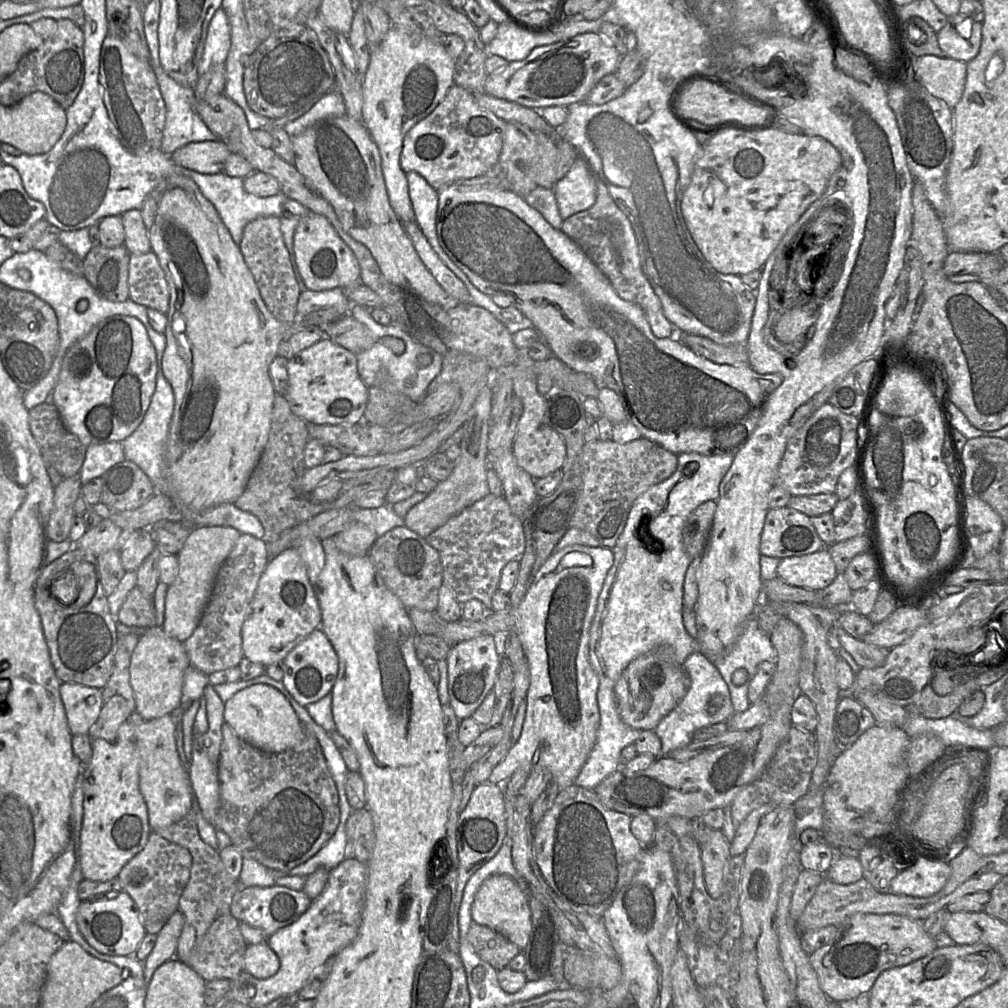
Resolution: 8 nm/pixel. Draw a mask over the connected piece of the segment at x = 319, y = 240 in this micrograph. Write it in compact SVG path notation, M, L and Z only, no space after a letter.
M310 211L303 216L294 235L293 248L299 273L308 290L323 291L360 283L357 259L325 216Z

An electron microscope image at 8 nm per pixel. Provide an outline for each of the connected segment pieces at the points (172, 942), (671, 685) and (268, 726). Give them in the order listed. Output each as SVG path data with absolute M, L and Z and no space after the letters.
M177 910L157 933L157 939L152 951L142 962L146 984L150 982L154 971L161 964L174 958L183 925L184 916L180 910Z
M660 646L632 661L617 681L615 696L619 715L634 729L654 731L686 695L689 687L690 679L682 666L674 662L671 647Z
M254 684L237 691L224 703L223 719L237 736L266 752L282 752L300 738L301 721L293 707L279 690L267 684Z

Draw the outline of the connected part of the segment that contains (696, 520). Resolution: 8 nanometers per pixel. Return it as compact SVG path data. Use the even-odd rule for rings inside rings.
M706 501L700 504L683 525L682 541L690 560L701 558L709 538L716 506L716 501Z

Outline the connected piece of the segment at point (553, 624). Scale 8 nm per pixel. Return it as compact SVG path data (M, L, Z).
M572 545L553 552L536 573L523 601L507 613L487 613L479 622L486 633L502 636L515 632L522 644L529 669L530 685L526 696L527 711L520 738L505 758L493 769L488 782L508 781L518 769L548 768L552 781L560 789L575 783L597 740L600 713L597 704L599 679L589 659L589 633L598 596L614 561L611 549L603 546Z

